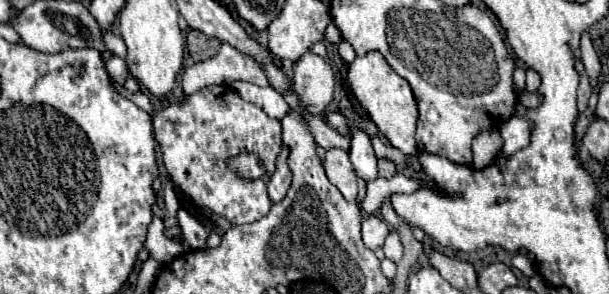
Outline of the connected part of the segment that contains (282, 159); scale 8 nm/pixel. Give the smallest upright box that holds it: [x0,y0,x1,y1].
[269,146,291,202]

